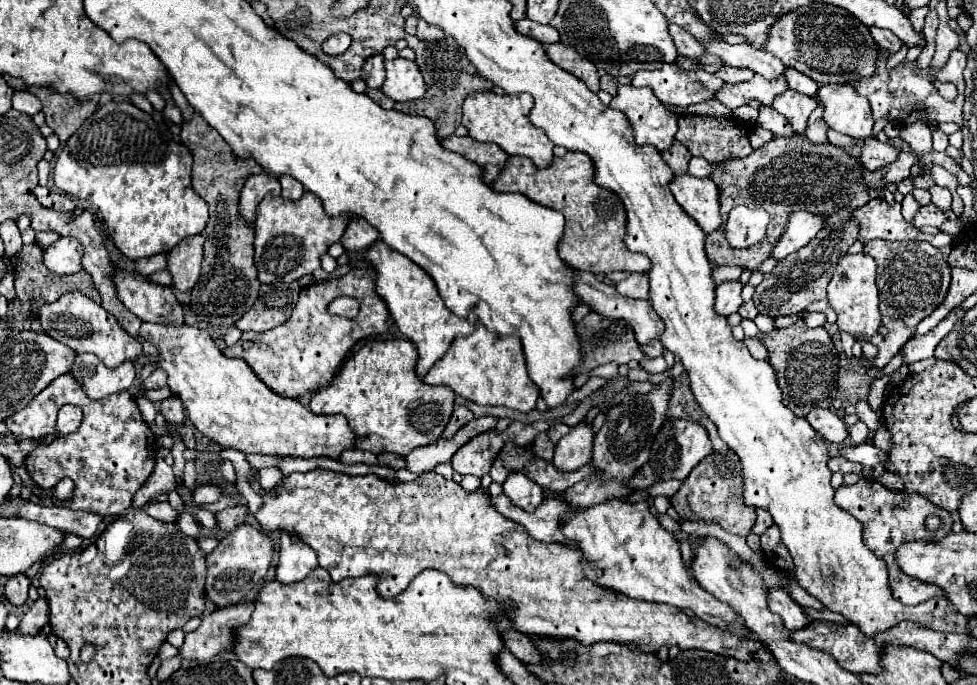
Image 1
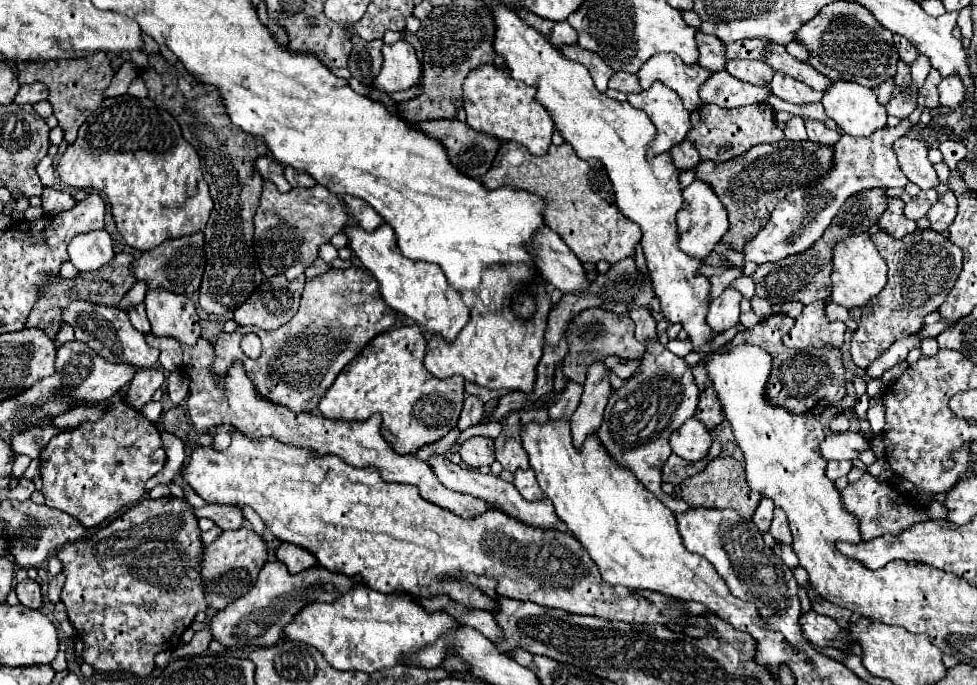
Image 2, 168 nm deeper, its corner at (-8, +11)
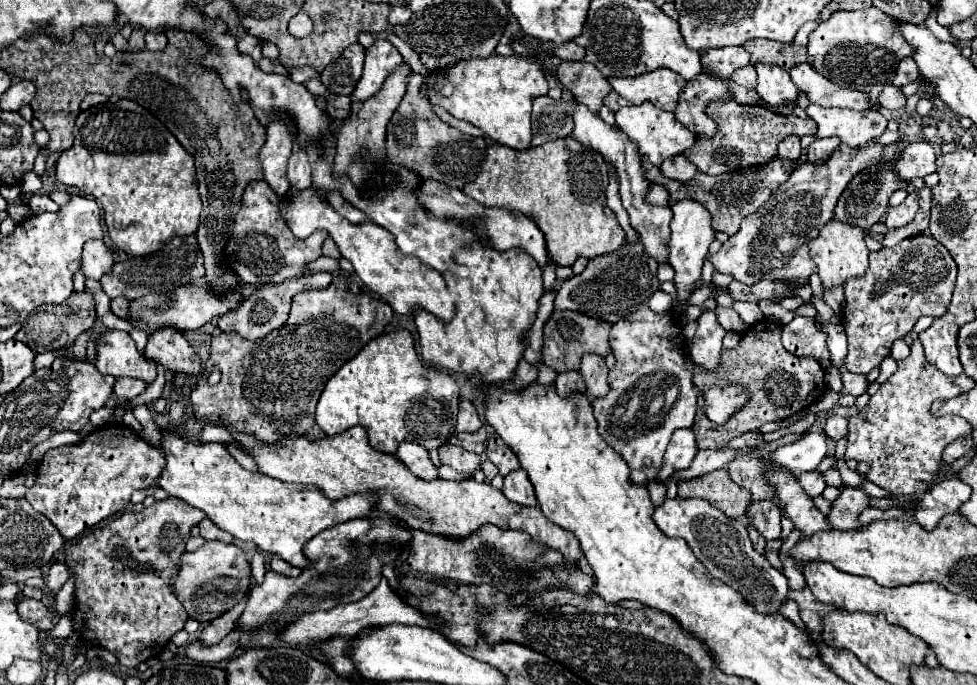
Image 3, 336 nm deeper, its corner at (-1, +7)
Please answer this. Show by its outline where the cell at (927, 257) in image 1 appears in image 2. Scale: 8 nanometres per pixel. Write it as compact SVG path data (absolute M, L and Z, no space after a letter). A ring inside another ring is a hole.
M923 229L903 239L891 239L891 235L877 231L871 239L879 255L887 261L889 277L885 289L875 297L873 307L863 309L859 329L853 333L851 355L853 363L859 367L869 367L887 347L891 347L891 343L919 331L925 315L937 311L939 303L947 297L947 291L955 285L961 267L961 251L943 233L933 229Z

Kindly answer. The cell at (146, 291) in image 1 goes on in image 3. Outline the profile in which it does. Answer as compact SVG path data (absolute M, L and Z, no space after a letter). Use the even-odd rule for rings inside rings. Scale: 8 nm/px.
M156 331L156 335L150 335L144 357L180 375L200 375L204 371L198 355L180 331Z

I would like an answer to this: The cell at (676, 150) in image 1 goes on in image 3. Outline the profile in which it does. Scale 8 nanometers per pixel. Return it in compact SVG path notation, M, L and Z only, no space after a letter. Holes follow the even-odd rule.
M676 155L676 159L666 159L660 167L662 175L674 181L690 181L696 175L696 167L692 167L692 163L688 163L688 159L684 155Z

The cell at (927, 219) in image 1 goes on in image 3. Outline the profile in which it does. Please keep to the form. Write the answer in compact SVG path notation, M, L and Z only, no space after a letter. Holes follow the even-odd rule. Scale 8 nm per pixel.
M910 193L904 203L900 203L898 207L890 207L890 209L888 209L888 213L886 213L886 217L884 217L884 225L886 225L888 229L908 225L908 223L914 219L916 211L918 211L916 193Z

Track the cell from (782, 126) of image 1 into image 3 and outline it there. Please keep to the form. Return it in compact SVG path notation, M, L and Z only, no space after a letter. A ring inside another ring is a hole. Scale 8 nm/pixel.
M784 139L784 143L778 147L778 157L796 161L800 157L800 139Z

